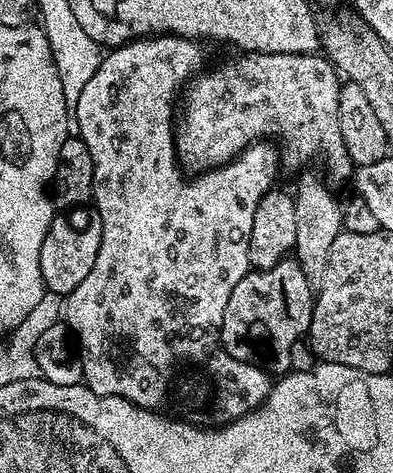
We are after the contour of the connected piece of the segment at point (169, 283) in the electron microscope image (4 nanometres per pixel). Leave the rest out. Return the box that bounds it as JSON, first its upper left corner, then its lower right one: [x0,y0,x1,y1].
[63,34,279,428]

